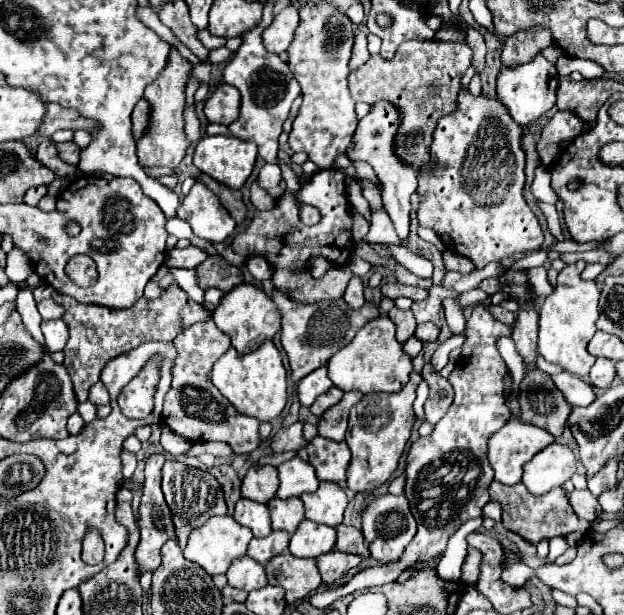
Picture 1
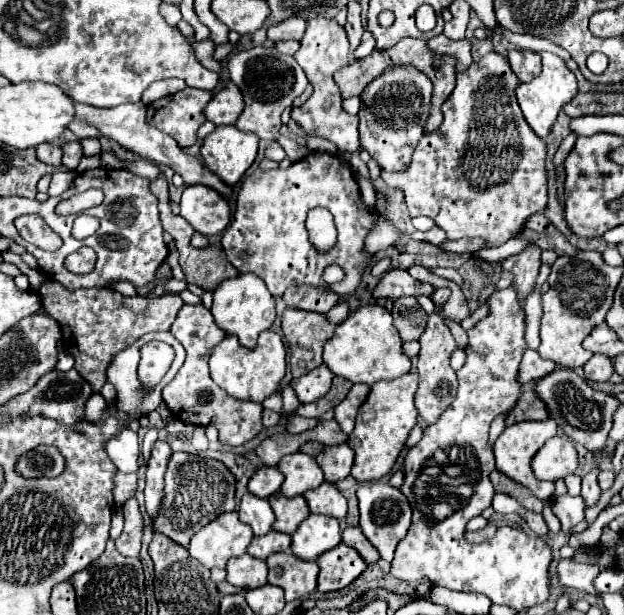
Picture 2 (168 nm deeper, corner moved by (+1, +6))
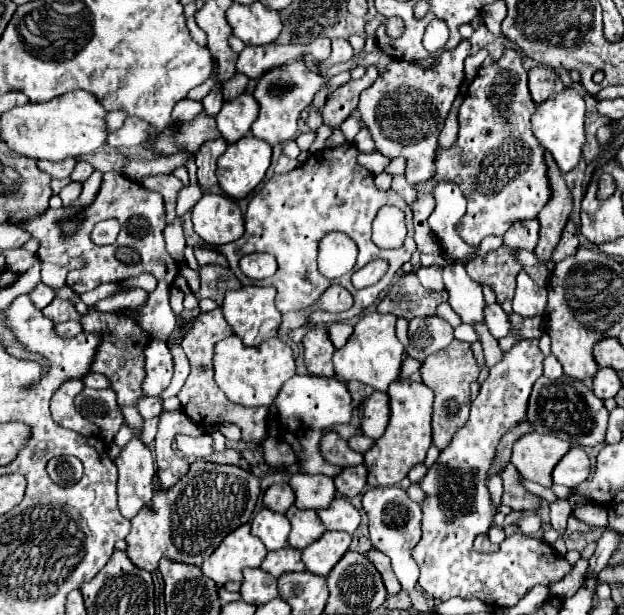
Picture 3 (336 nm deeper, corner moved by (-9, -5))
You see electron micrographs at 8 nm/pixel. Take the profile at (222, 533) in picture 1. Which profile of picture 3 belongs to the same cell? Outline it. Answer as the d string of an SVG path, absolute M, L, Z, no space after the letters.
M243 524L243 526L235 528L235 532L229 532L223 538L223 542L219 544L219 548L201 564L201 570L211 580L215 580L219 586L223 586L225 582L241 582L241 570L245 566L259 568L259 564L263 562L263 556L265 554L267 554L267 548L261 544L261 540L257 536L253 536L249 532L249 524Z

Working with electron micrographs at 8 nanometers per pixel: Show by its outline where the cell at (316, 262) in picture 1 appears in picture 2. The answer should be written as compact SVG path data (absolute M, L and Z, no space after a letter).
M329 265L325 269L325 273L323 273L323 279L327 283L339 283L339 281L343 281L343 277L345 277L345 273L343 273L343 269L339 265Z

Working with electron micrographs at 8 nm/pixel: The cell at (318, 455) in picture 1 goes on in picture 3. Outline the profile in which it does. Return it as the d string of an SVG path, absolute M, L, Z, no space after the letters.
M363 464L347 466L341 470L341 474L335 476L335 488L341 496L353 498L365 488L365 480L367 480L367 468Z

